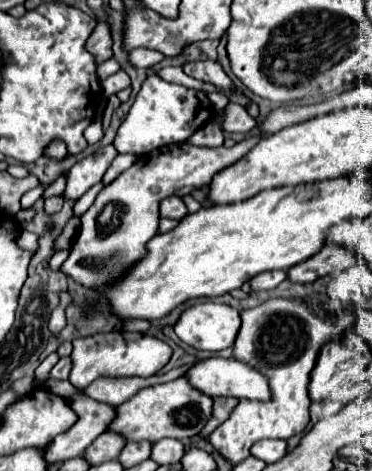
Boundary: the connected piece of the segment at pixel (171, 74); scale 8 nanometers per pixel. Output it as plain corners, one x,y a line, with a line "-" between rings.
167,66
167,68
161,68
157,70
157,74
167,80
167,82
173,82
173,84
183,84
183,86
189,86
189,88
195,88
195,90
205,90
205,92
217,92
215,86
211,84
203,84
191,76
187,76
179,66

